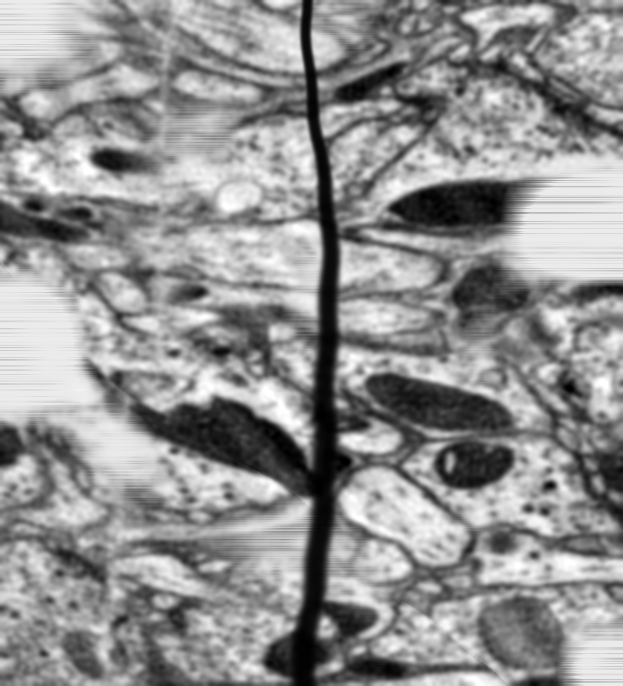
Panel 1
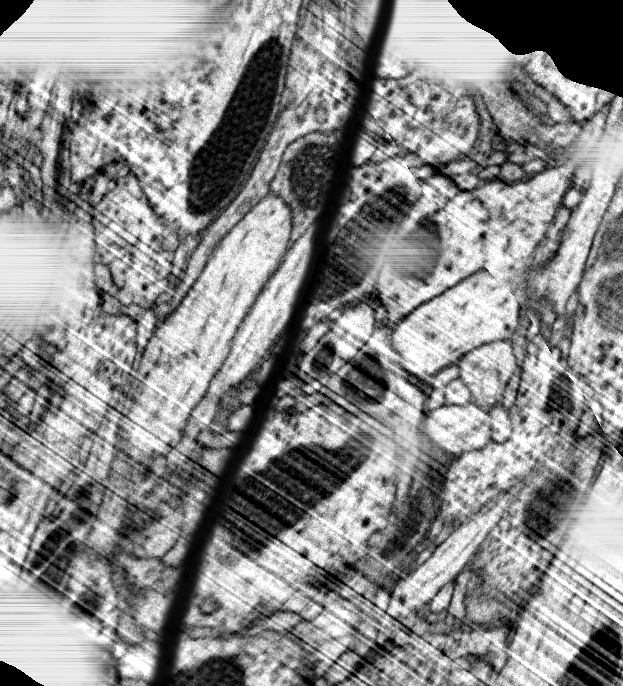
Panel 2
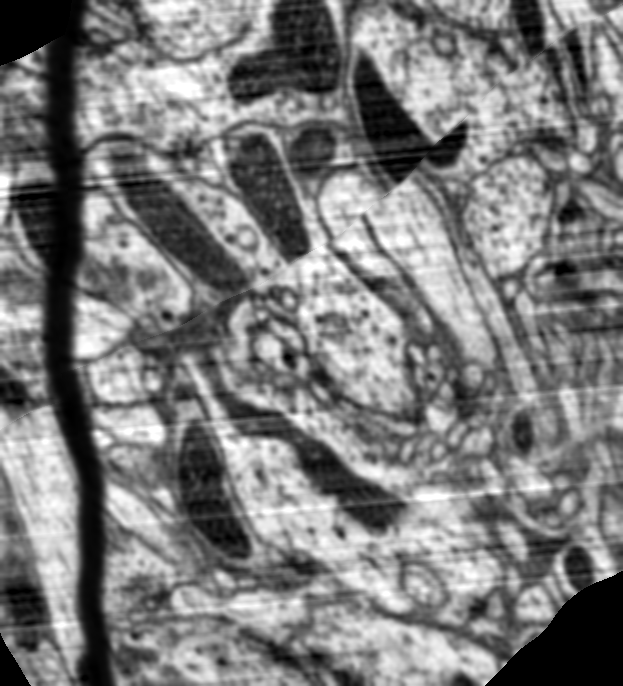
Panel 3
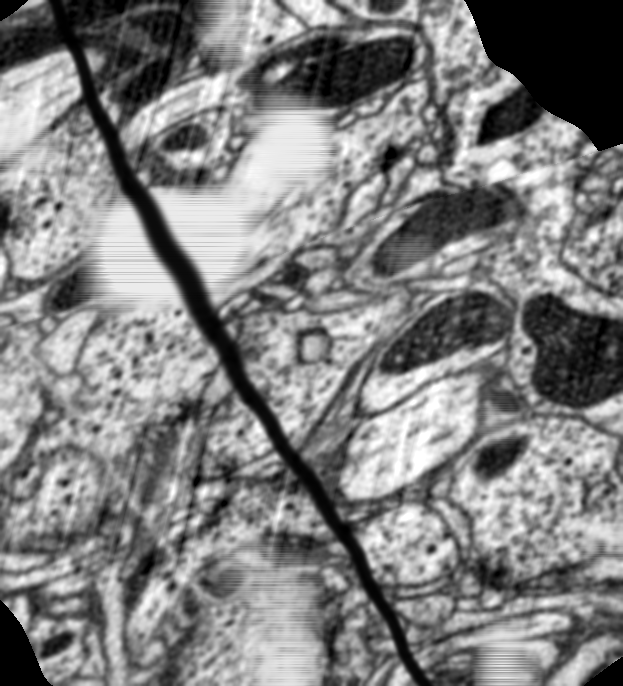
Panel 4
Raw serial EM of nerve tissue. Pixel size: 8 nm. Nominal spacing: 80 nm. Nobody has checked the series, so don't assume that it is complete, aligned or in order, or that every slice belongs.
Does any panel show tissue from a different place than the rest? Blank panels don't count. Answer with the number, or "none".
none

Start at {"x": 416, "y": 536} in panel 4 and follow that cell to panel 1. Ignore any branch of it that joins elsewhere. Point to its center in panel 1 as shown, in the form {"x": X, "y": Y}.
{"x": 362, "y": 152}

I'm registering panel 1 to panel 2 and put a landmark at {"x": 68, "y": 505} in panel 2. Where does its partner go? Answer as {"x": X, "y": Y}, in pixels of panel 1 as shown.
{"x": 123, "y": 216}

